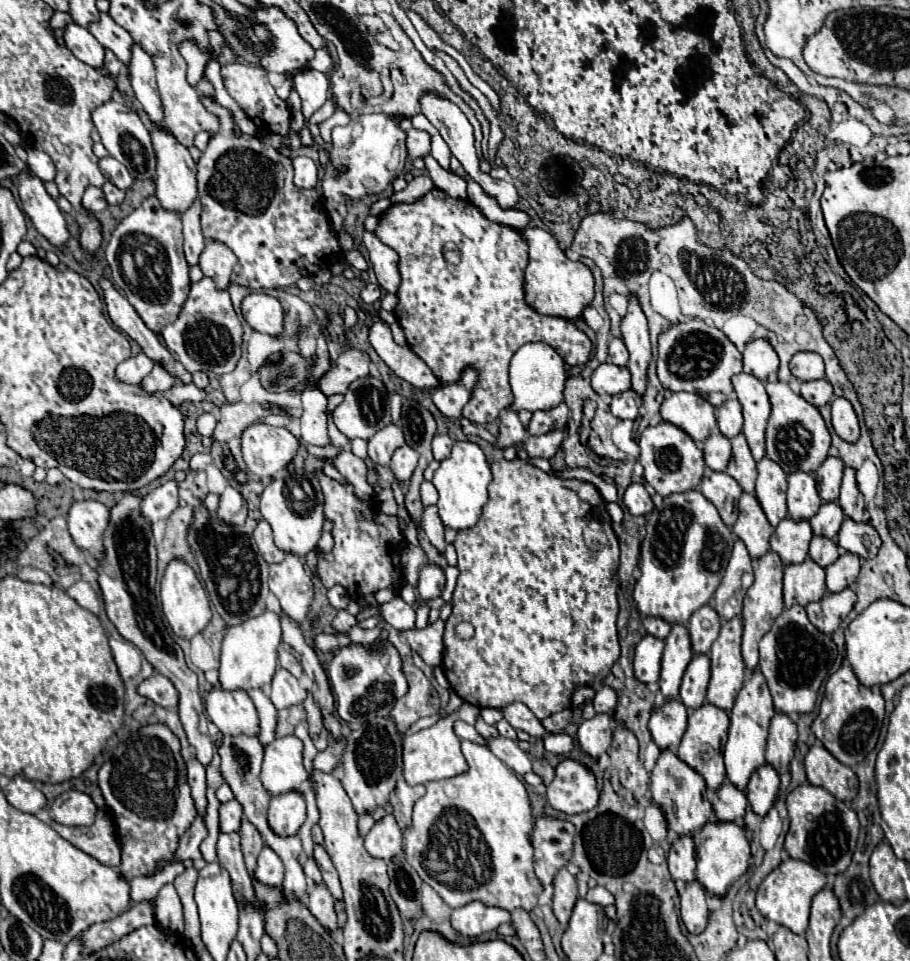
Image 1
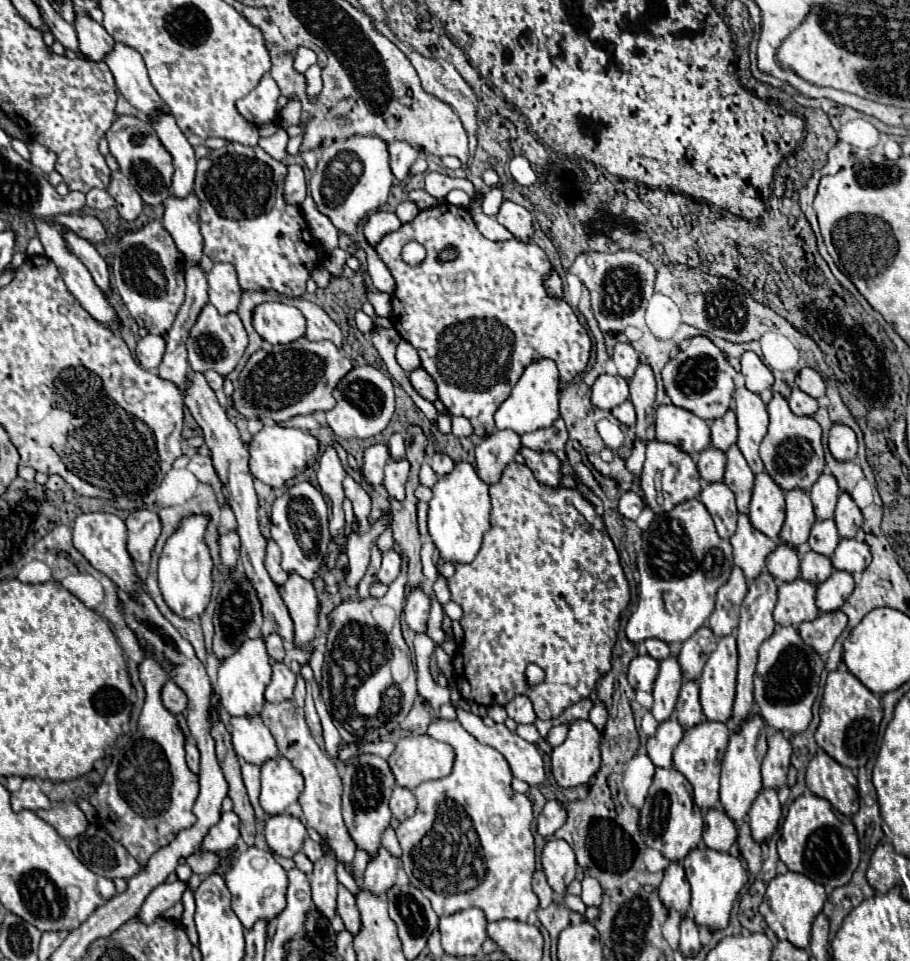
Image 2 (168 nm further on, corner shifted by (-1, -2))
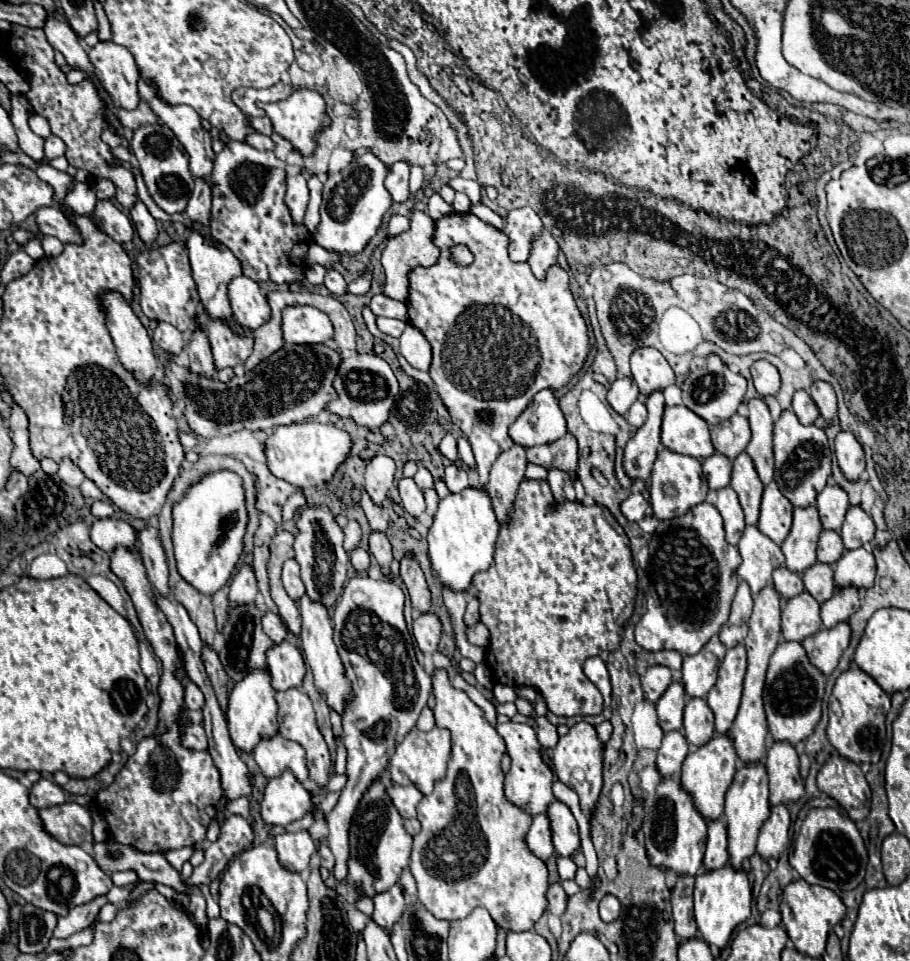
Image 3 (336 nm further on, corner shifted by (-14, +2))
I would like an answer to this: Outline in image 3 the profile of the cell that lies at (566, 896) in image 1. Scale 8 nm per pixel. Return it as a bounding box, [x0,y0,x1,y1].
[546,801,580,857]

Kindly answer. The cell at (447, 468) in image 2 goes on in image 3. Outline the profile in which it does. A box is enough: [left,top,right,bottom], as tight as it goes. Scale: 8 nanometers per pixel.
[444,463,470,493]

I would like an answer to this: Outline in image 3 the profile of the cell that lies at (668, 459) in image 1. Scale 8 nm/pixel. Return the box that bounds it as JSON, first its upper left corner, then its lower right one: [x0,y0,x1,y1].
[650,447,708,519]

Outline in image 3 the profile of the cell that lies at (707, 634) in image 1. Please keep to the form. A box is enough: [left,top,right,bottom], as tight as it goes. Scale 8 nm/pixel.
[682,639,726,697]

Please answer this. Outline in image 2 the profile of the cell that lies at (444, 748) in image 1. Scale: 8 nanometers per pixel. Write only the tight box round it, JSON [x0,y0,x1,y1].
[387,735,455,789]

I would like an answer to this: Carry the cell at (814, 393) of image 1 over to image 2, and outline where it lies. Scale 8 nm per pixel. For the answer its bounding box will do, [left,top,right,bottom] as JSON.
[789,387,817,417]

